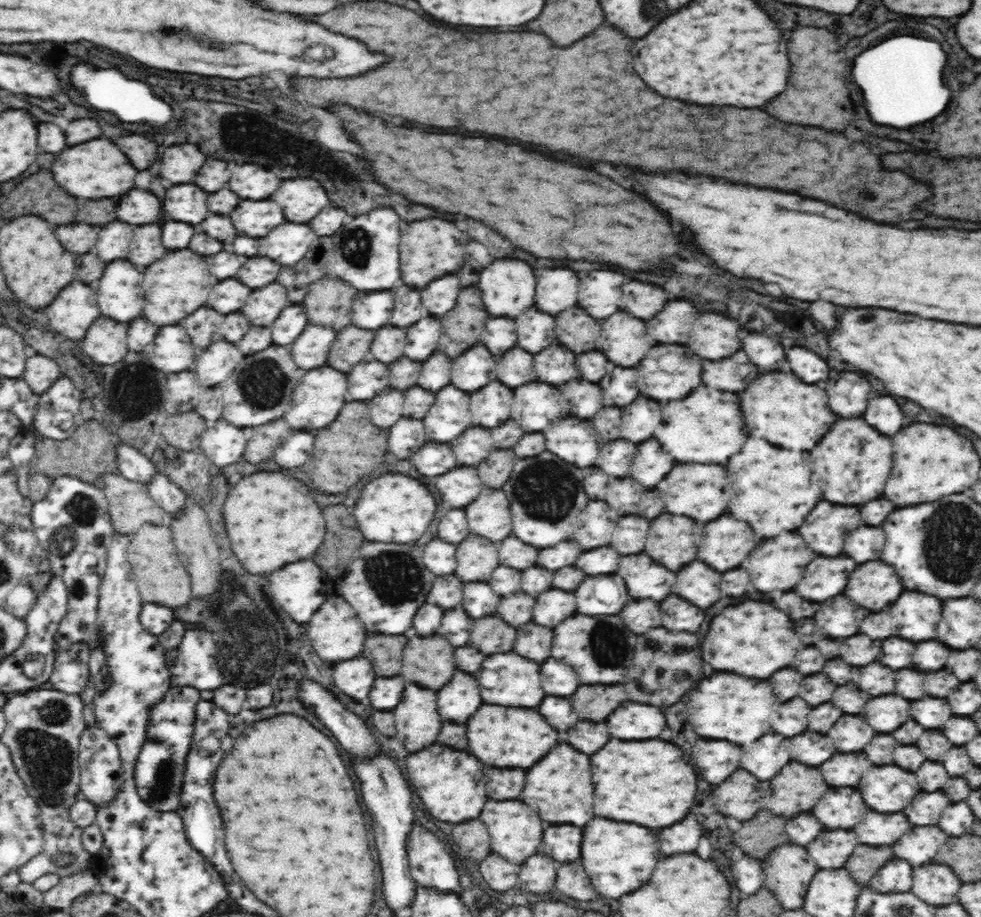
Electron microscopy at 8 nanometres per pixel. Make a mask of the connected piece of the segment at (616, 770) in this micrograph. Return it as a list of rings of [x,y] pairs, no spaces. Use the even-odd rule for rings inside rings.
[[[612,738],[598,754],[592,754],[592,782],[596,786],[594,810],[614,820],[630,820],[652,826],[670,826],[682,820],[694,804],[696,772],[684,762],[682,752],[662,740],[624,744]]]

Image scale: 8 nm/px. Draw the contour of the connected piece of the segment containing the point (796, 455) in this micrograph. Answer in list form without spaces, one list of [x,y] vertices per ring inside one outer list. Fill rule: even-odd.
[[[748,438],[742,452],[728,460],[726,472],[736,482],[736,500],[730,502],[730,512],[736,520],[744,520],[752,530],[762,536],[776,536],[778,530],[796,530],[802,526],[802,518],[822,500],[822,490],[812,488],[808,462],[810,452],[780,450],[766,440]]]

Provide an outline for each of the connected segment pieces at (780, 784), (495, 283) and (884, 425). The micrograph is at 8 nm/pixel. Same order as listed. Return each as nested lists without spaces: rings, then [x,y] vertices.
[[[790,762],[770,782],[772,794],[770,794],[770,800],[768,800],[768,810],[772,810],[774,814],[780,814],[780,816],[788,816],[788,818],[796,816],[800,812],[808,812],[822,798],[822,794],[828,792],[828,788],[830,786],[824,782],[818,768],[810,768],[810,766],[804,766],[804,764],[798,764],[798,762]]]
[[[496,260],[480,272],[480,290],[482,290],[484,306],[488,314],[494,316],[516,318],[526,308],[534,306],[532,302],[534,288],[536,288],[536,276],[532,274],[532,268],[522,260]]]
[[[880,396],[868,402],[868,410],[864,414],[866,422],[874,426],[878,432],[886,436],[894,436],[904,428],[904,416],[900,406],[890,396]]]

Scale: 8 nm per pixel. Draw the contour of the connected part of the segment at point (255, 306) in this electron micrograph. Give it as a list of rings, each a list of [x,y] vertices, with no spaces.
[[[272,282],[260,290],[254,290],[248,296],[248,300],[240,312],[244,312],[244,316],[252,324],[270,326],[276,320],[276,316],[282,312],[282,308],[288,304],[290,302],[286,300],[286,290],[280,284]]]

